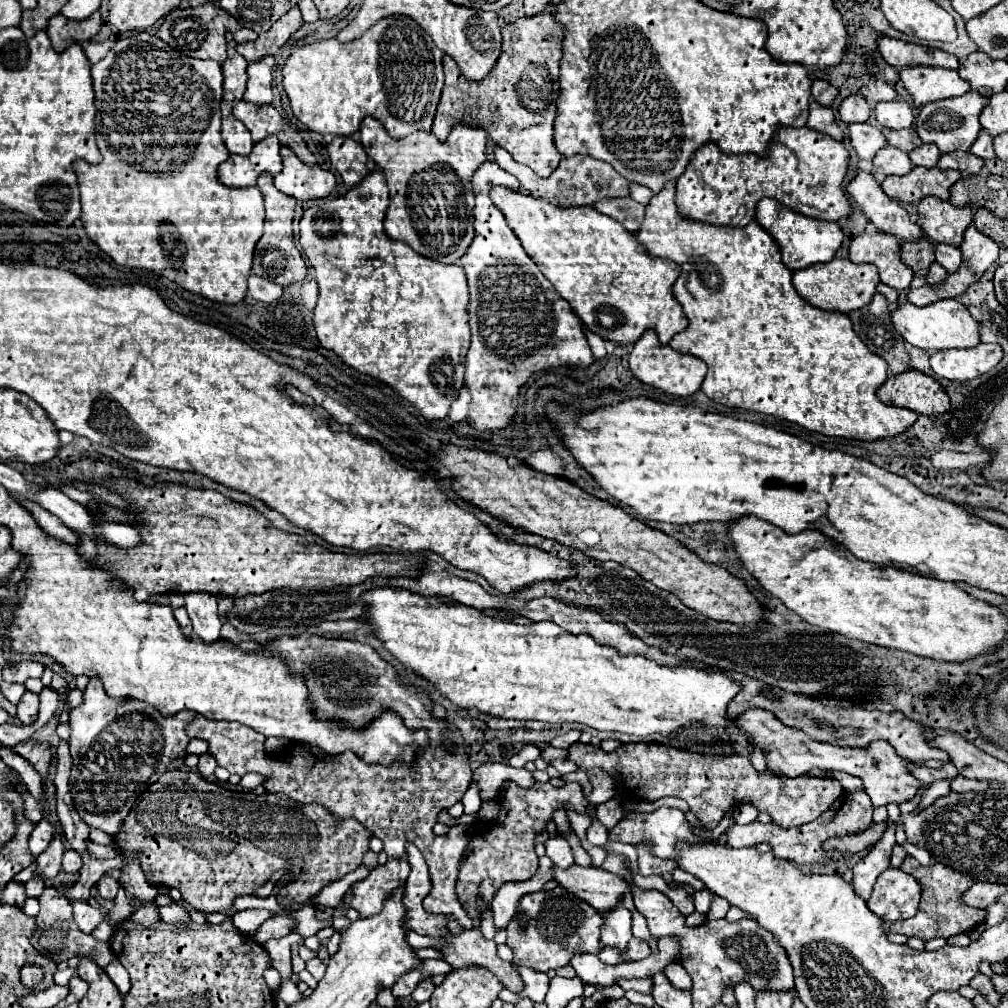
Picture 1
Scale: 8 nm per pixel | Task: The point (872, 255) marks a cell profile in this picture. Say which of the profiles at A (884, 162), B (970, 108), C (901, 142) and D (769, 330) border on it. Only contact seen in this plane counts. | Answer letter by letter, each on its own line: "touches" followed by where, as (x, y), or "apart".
A: apart
B: apart
C: apart
D: apart

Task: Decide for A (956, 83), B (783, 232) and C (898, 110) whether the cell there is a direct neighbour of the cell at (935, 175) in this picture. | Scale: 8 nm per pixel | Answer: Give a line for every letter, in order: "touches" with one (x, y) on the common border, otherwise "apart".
A: apart
B: apart
C: apart

